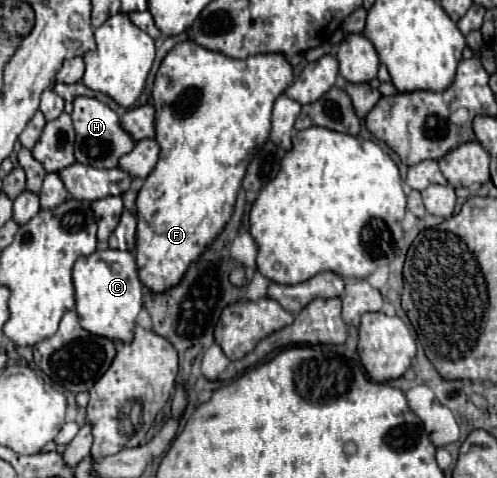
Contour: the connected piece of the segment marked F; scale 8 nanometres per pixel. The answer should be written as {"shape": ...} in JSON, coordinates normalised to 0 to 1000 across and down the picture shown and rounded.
{"shape":[[[370,86],[330,119],[306,186],[318,241],[314,295],[322,303],[322,333],[310,358],[294,370],[274,416],[274,550],[294,600],[306,609],[350,600],[350,592],[374,571],[374,559],[414,521],[414,508],[447,483],[455,458],[467,450],[479,395],[499,354],[499,328],[539,291],[547,220],[588,165],[588,136],[567,111],[523,111],[499,123],[467,123],[443,107],[402,98],[390,86]]]}

